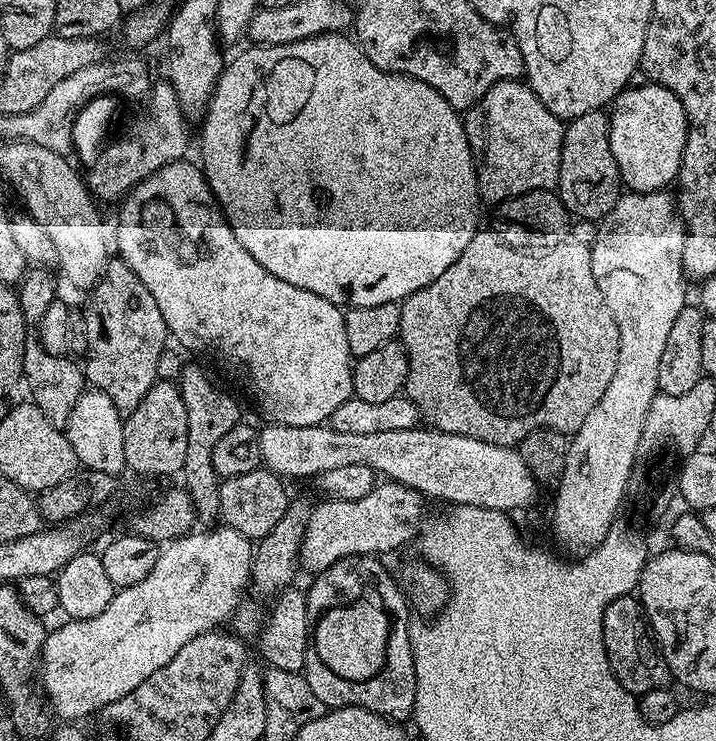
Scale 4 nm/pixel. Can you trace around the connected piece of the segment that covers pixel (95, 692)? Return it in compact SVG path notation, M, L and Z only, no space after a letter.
M219 526L213 532L193 531L187 536L179 536L177 540L171 541L161 551L158 562L154 566L154 570L150 570L150 574L146 574L146 578L142 578L142 582L134 582L134 586L119 589L116 597L110 602L110 606L106 606L106 610L102 610L102 614L94 614L94 618L82 618L81 620L65 619L64 624L60 624L56 629L49 631L44 637L44 649L40 652L40 667L38 669L39 679L42 681L44 695L47 696L49 705L57 717L60 716L64 722L80 722L76 720L84 720L87 716L103 713L106 706L110 706L114 702L118 702L118 698L126 698L126 694L130 694L130 690L134 690L138 686L142 686L142 682L146 682L146 678L150 678L150 674L154 674L154 670L162 670L162 666L166 666L166 662L170 662L170 658L174 658L174 654L178 654L178 650L182 650L182 646L186 646L186 642L190 642L194 638L198 638L207 632L217 631L224 623L231 618L236 612L236 607L240 604L240 599L244 596L244 587L248 588L252 578L252 557L254 555L253 541L247 540L242 534L238 534L238 530L227 526Z

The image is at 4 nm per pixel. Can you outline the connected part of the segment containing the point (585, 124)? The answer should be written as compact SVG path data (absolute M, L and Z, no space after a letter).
M601 110L590 114L578 114L578 118L567 121L562 142L562 158L560 159L560 179L558 181L558 195L560 201L568 207L573 217L581 220L599 222L612 209L622 195L622 181L618 162L614 162L614 153L610 150L610 122L609 113Z

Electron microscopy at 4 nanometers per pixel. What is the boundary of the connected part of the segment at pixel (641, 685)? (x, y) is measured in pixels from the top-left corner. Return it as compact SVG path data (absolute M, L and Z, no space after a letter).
M635 595L619 596L617 600L610 602L610 606L606 606L602 630L612 672L618 678L618 682L622 682L626 691L639 694L669 687L668 663L652 634L648 618L644 614L644 606Z

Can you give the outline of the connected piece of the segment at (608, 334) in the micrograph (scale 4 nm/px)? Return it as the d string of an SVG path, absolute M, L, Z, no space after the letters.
M477 230L470 238L470 246L458 254L458 262L444 271L430 286L410 294L400 304L399 343L404 345L408 355L408 377L404 383L403 395L409 396L420 411L421 417L438 432L449 432L466 438L478 438L478 442L490 442L494 446L516 448L530 434L539 428L553 428L559 432L574 434L586 422L586 414L598 406L610 378L614 378L614 369L618 366L618 326L598 282L594 282L592 250L589 245L569 242L537 254L532 250L512 248L494 230Z

